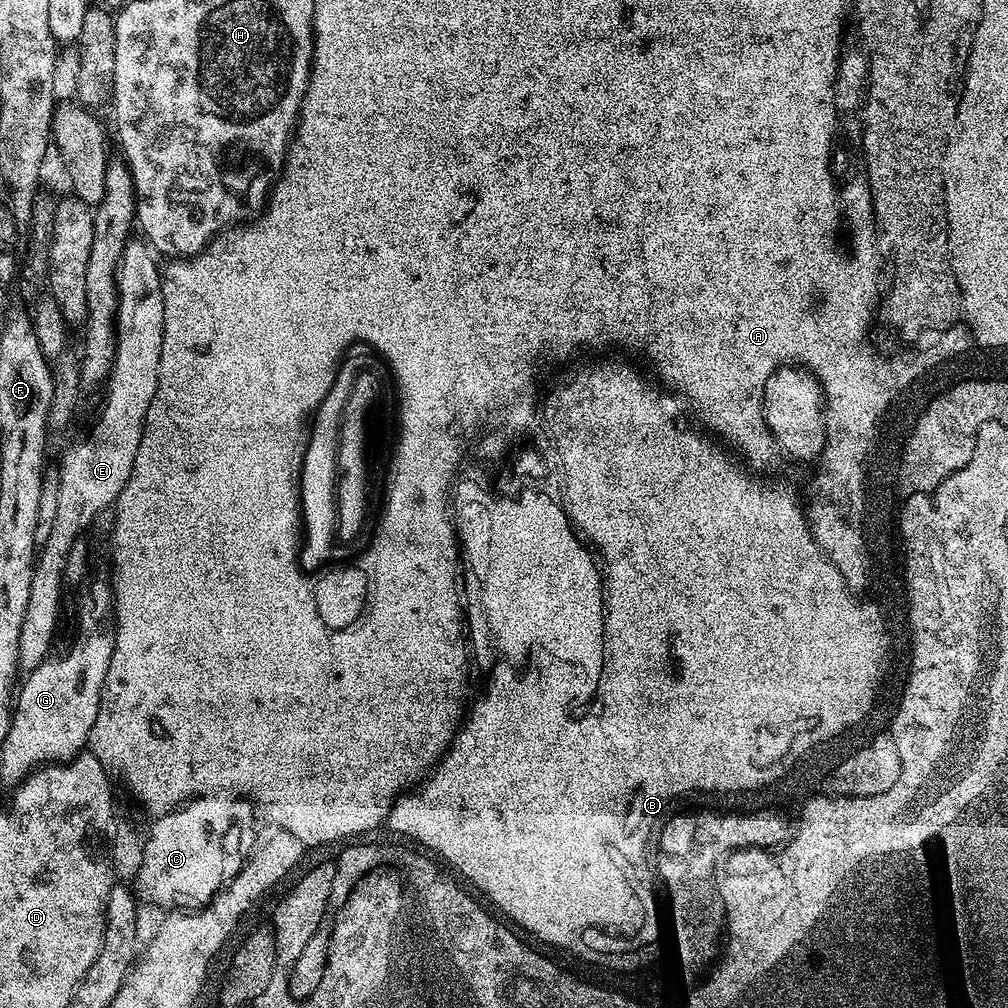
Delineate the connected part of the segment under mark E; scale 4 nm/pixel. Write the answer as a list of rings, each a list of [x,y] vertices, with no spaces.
[[[129,239],[121,251],[121,258],[116,267],[116,288],[120,292],[116,307],[116,357],[112,363],[112,373],[103,389],[104,405],[96,416],[88,436],[81,440],[73,439],[63,449],[64,461],[60,464],[58,475],[58,510],[54,514],[52,523],[47,529],[48,537],[43,537],[42,547],[36,557],[32,569],[30,582],[30,600],[26,602],[26,614],[22,618],[22,626],[18,634],[18,654],[16,655],[19,667],[25,673],[30,673],[42,663],[53,651],[52,638],[56,632],[56,622],[60,618],[60,586],[64,577],[64,563],[67,554],[74,548],[76,539],[83,534],[84,528],[92,524],[92,519],[99,512],[113,507],[126,482],[132,473],[134,458],[138,454],[140,439],[144,433],[144,419],[150,410],[150,402],[154,402],[154,394],[158,390],[158,366],[162,362],[162,338],[164,337],[164,299],[160,282],[162,268],[154,255],[153,249],[143,239]]]

